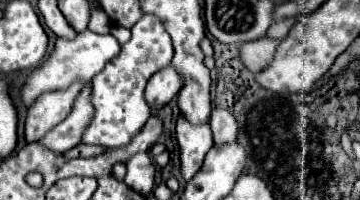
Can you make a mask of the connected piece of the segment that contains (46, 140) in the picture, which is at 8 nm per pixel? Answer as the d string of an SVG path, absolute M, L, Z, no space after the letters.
M85 87L85 91L81 93L81 99L77 99L77 103L73 105L73 111L69 113L69 117L59 125L55 125L49 133L45 133L37 141L41 147L49 149L51 153L65 153L71 147L79 145L81 127L85 127L85 119L89 119L89 103L85 103L85 99L89 99L89 91L91 87Z

